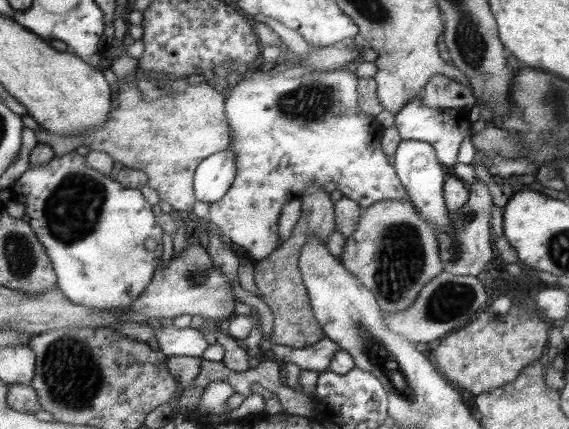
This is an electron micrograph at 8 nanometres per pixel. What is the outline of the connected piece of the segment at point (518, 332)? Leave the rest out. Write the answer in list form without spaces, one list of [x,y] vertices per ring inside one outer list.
[[[513,302],[512,310],[506,317],[492,315],[486,310],[470,325],[442,339],[441,344],[434,349],[433,358],[436,366],[450,382],[478,396],[514,382],[532,362],[544,358],[549,346],[549,333],[548,326],[539,318],[539,312],[528,311],[528,308],[522,307],[520,303]]]

